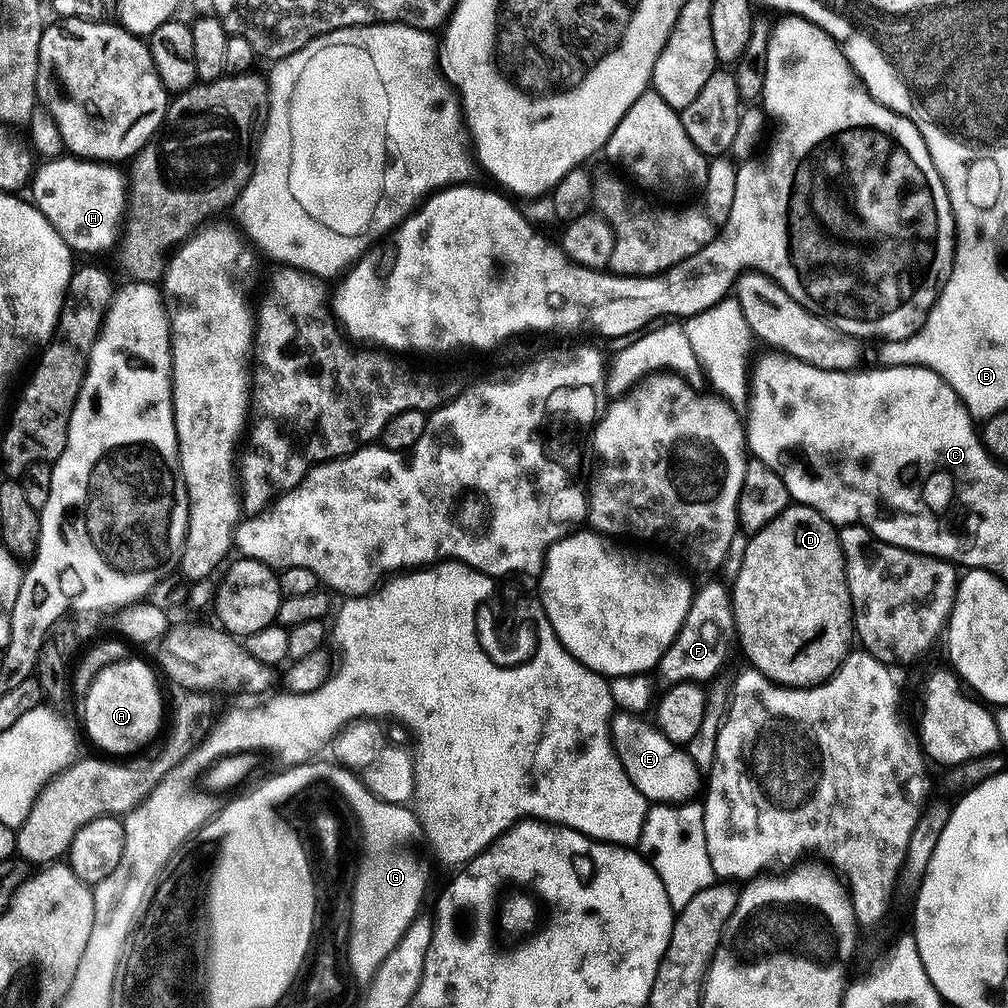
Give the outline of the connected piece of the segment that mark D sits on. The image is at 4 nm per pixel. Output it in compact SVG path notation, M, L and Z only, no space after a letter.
M789 503L786 510L782 510L782 514L778 514L778 518L774 518L774 522L767 524L762 530L751 533L748 545L746 546L746 558L742 558L742 570L738 570L738 574L731 581L730 595L732 598L732 613L734 614L734 622L736 623L735 639L738 641L738 648L744 651L744 656L749 660L751 667L757 672L761 672L766 678L770 678L776 684L782 684L785 688L811 688L814 684L821 684L823 680L829 680L834 673L840 668L840 663L847 658L850 649L854 644L854 625L852 623L852 599L850 598L850 590L846 582L846 566L844 565L844 555L842 554L842 546L840 545L840 533L837 525L829 522L818 510L814 510L805 504Z

